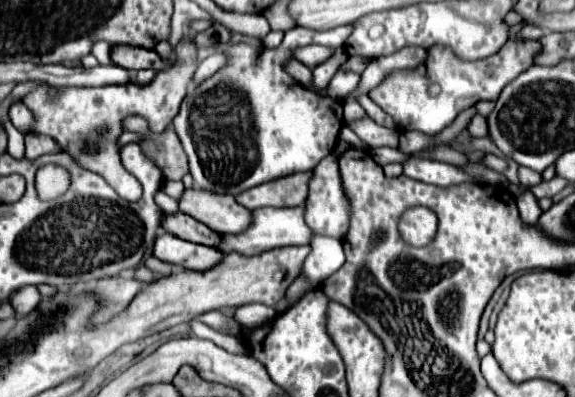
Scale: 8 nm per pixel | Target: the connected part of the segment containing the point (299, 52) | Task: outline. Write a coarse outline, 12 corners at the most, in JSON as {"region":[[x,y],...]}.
{"region":[[321,45],[293,51],[293,57],[311,69],[329,59],[331,51]]}

